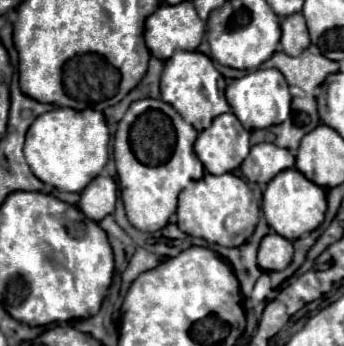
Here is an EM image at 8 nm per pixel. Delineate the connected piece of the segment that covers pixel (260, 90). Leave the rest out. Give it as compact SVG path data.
M263 68L245 74L239 80L233 80L225 90L227 102L233 108L233 114L239 118L245 130L269 128L273 124L281 124L291 114L291 94L289 84L283 80L283 74L277 68Z

